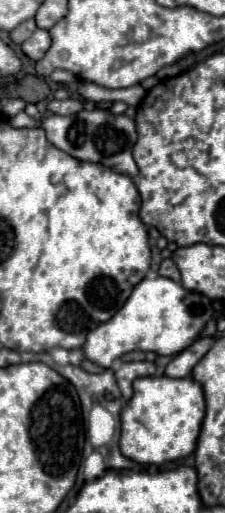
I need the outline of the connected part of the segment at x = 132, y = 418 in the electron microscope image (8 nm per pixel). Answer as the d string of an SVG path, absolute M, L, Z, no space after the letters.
M146 376L136 378L134 396L122 408L120 450L126 458L140 464L164 464L194 452L204 418L204 392L192 378Z

